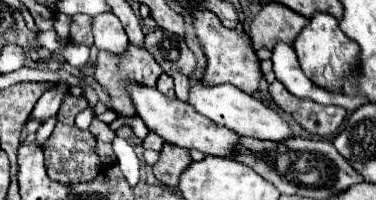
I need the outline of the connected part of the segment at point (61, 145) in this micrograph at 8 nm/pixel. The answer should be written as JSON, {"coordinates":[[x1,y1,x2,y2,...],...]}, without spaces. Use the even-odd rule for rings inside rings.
{"coordinates":[[66,94,64,96,64,102,60,106,60,112,58,112,58,122,56,122,56,128,52,132,52,136,44,142,43,153,45,158,45,167,48,170,48,176,54,180,54,182,60,182,60,184,74,184,74,182,86,182,86,180,94,180,102,166,100,166,100,160,94,152,94,146,96,146,96,138,88,132,88,130,78,130,74,126,74,118,78,112,82,112,84,108,88,106,88,102,84,100,84,96,70,96]]}

